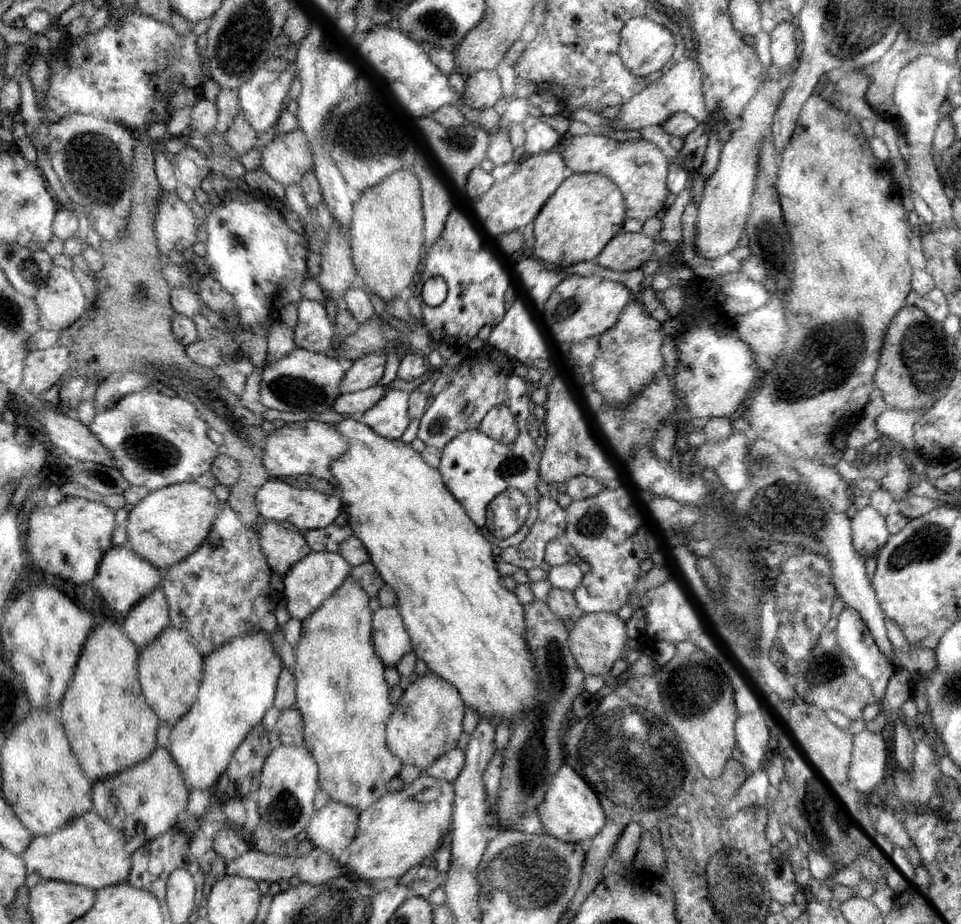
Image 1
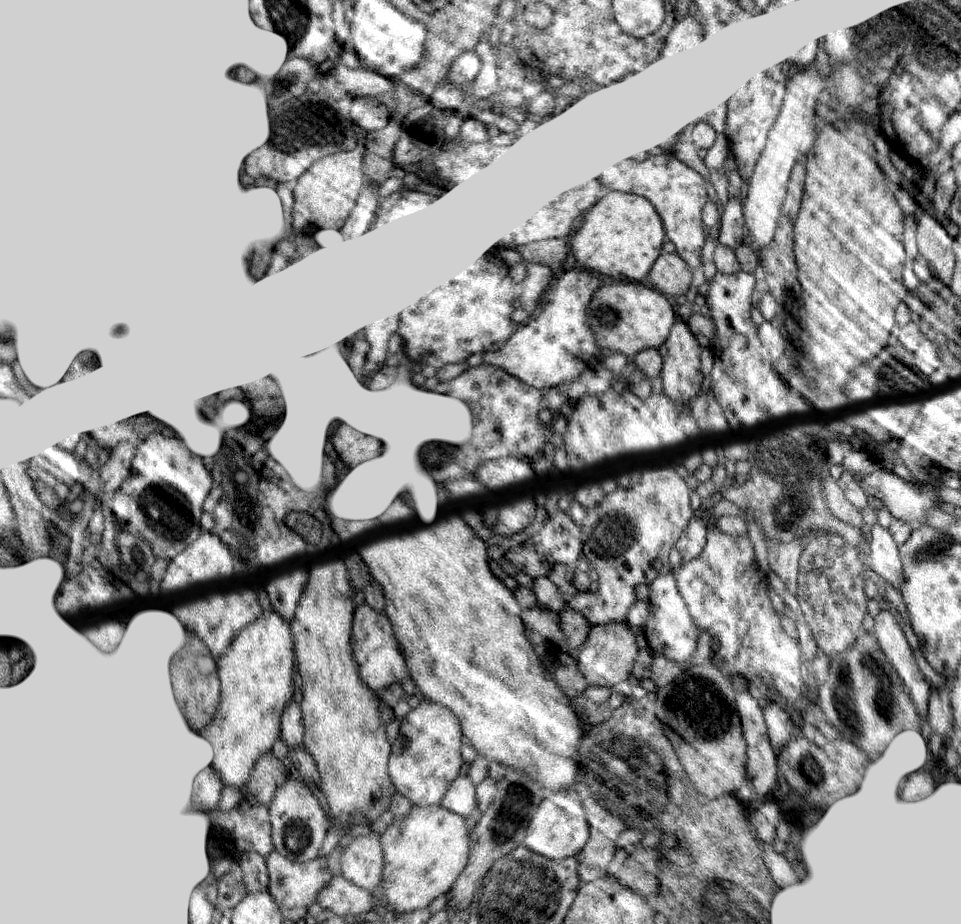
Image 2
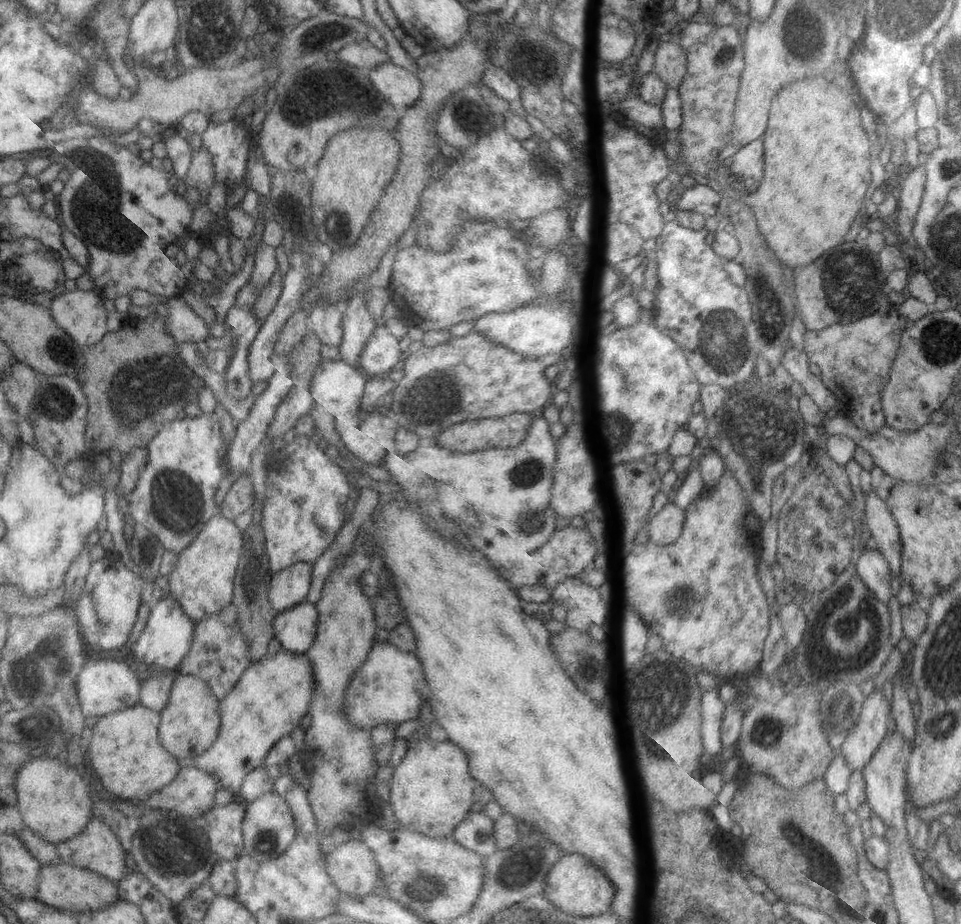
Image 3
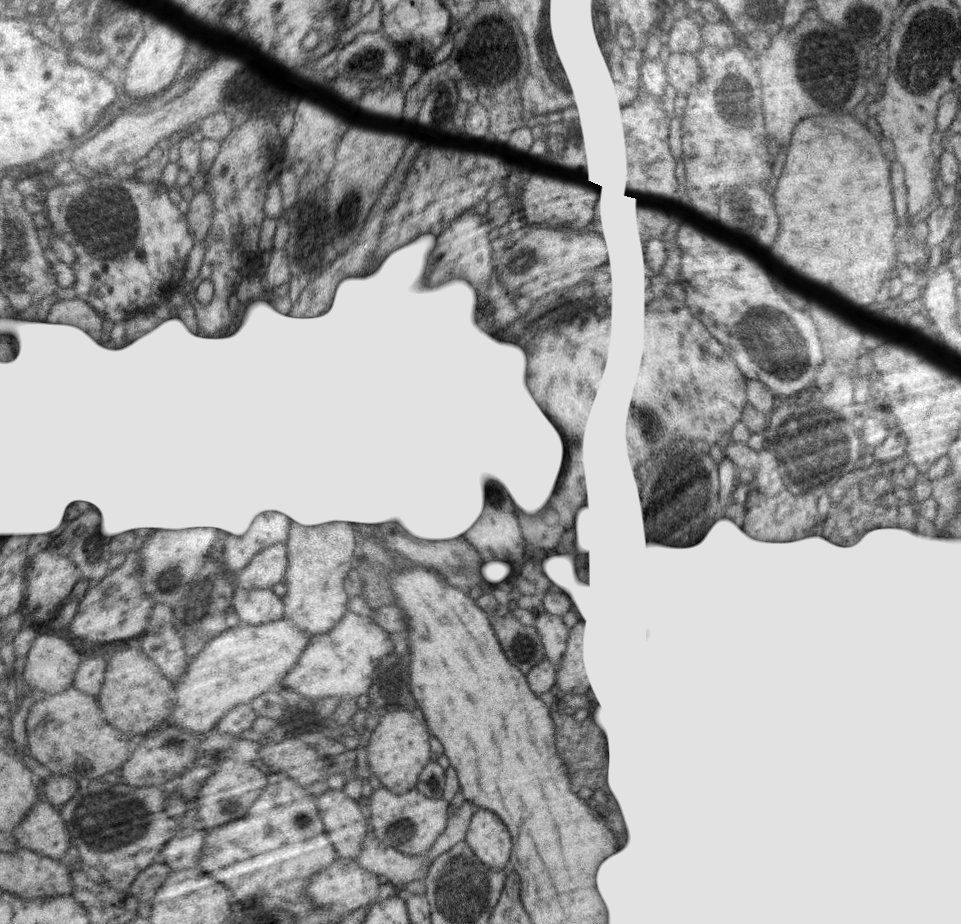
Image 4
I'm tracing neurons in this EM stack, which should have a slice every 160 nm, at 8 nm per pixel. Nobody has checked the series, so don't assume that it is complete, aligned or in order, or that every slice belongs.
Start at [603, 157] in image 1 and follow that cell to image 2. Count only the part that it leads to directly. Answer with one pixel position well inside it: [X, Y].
[679, 195]

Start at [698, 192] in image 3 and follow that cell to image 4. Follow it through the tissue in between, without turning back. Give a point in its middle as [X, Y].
[771, 338]

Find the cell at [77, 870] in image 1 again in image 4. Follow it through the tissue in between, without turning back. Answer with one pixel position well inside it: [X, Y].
[44, 831]

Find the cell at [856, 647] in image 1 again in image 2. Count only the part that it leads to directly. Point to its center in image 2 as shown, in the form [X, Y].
[888, 634]

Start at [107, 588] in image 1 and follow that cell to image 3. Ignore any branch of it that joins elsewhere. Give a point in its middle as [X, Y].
[167, 638]

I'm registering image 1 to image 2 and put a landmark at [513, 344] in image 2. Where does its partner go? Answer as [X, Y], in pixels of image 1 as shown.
[510, 321]

